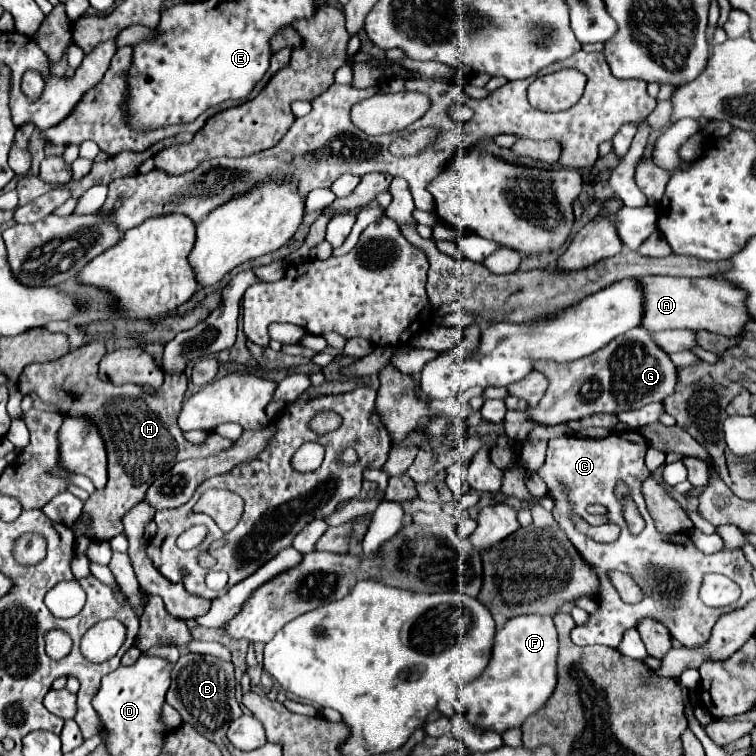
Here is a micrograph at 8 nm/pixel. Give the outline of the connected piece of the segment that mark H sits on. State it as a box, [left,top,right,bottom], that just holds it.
[17,343,233,541]

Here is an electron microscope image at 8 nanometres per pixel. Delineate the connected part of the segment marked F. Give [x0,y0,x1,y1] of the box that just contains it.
[459,615,557,733]

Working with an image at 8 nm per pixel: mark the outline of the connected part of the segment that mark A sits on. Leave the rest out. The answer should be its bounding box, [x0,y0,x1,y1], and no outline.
[639,275,749,337]

